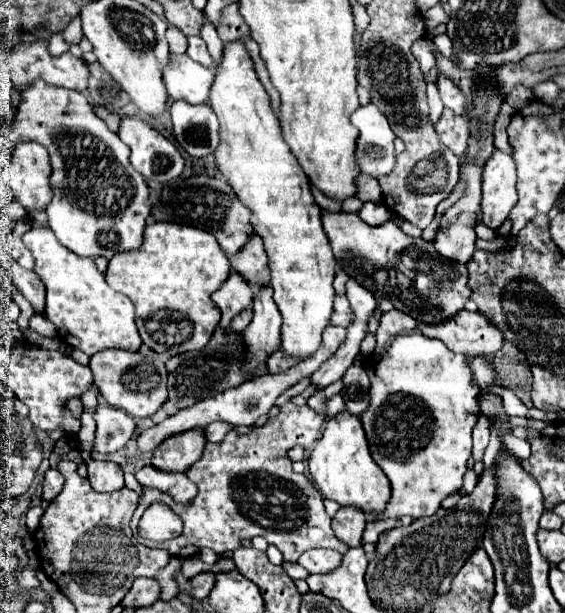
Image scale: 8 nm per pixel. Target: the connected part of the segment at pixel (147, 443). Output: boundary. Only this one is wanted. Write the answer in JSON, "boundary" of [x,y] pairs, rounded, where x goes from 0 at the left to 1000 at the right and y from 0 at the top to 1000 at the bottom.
{"boundary":[[[582,530],[575,537],[575,546],[572,546],[572,560],[568,560],[568,569],[561,573],[561,579],[554,579],[554,586],[543,586],[540,592],[526,592],[519,595],[512,605],[497,608],[497,612],[462,612],[462,615],[451,615],[444,622],[434,622],[427,625],[423,631],[412,631],[412,635],[402,635],[395,641],[384,641],[381,648],[370,648],[370,651],[359,651],[356,657],[345,657],[342,664],[331,664],[331,667],[320,667],[313,677],[303,677],[299,684],[292,684],[288,690],[281,693],[271,693],[267,700],[253,703],[246,713],[242,713],[242,739],[264,739],[271,736],[288,716],[310,710],[310,706],[324,706],[324,703],[335,703],[342,697],[363,697],[377,687],[402,687],[409,693],[448,693],[455,690],[462,680],[469,680],[476,674],[476,667],[487,661],[487,651],[508,638],[512,631],[519,631],[522,625],[529,625],[533,618],[554,612],[554,605],[561,605],[568,599],[568,592],[575,592],[579,586],[586,586],[593,579],[593,573],[600,569],[604,556],[611,556],[611,546],[614,540],[607,533],[589,533]]]}

